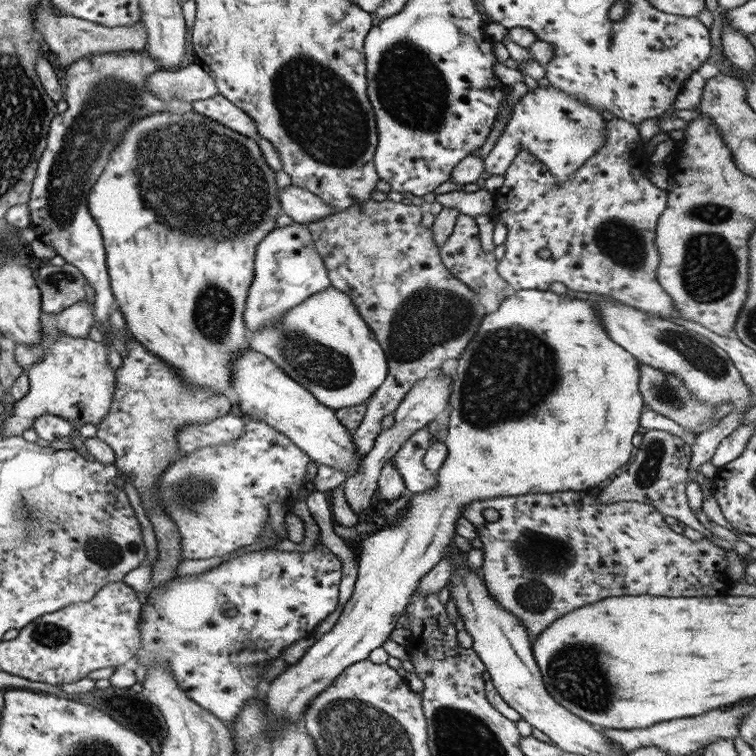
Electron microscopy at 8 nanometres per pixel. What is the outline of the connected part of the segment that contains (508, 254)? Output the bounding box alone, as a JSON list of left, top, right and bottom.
[491,118,679,318]

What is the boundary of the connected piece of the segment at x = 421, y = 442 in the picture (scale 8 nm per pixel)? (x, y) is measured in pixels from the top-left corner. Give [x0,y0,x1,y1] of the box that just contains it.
[390,428,436,494]

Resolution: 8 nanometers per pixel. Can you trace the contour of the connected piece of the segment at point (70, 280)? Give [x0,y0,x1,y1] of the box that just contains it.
[34,263,92,314]

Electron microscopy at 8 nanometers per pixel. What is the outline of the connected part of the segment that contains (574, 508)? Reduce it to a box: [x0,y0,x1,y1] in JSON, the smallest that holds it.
[461,490,733,643]

